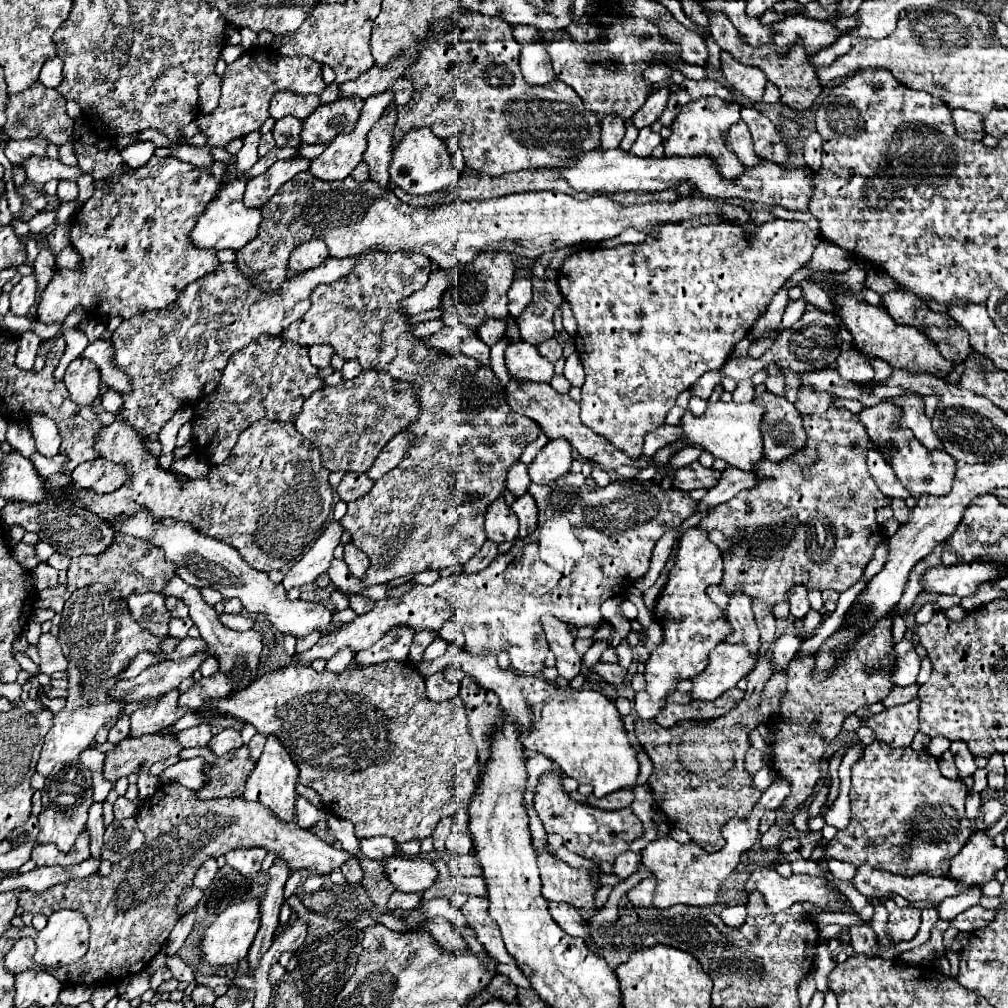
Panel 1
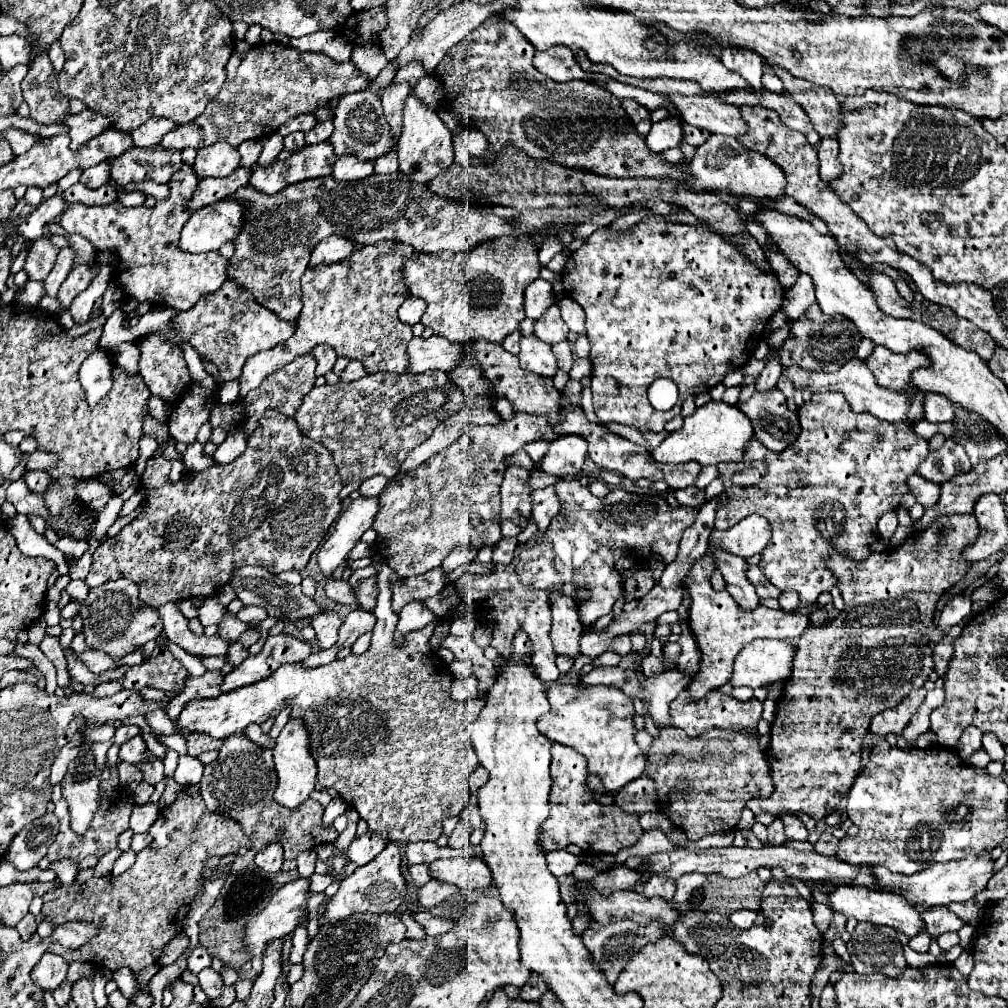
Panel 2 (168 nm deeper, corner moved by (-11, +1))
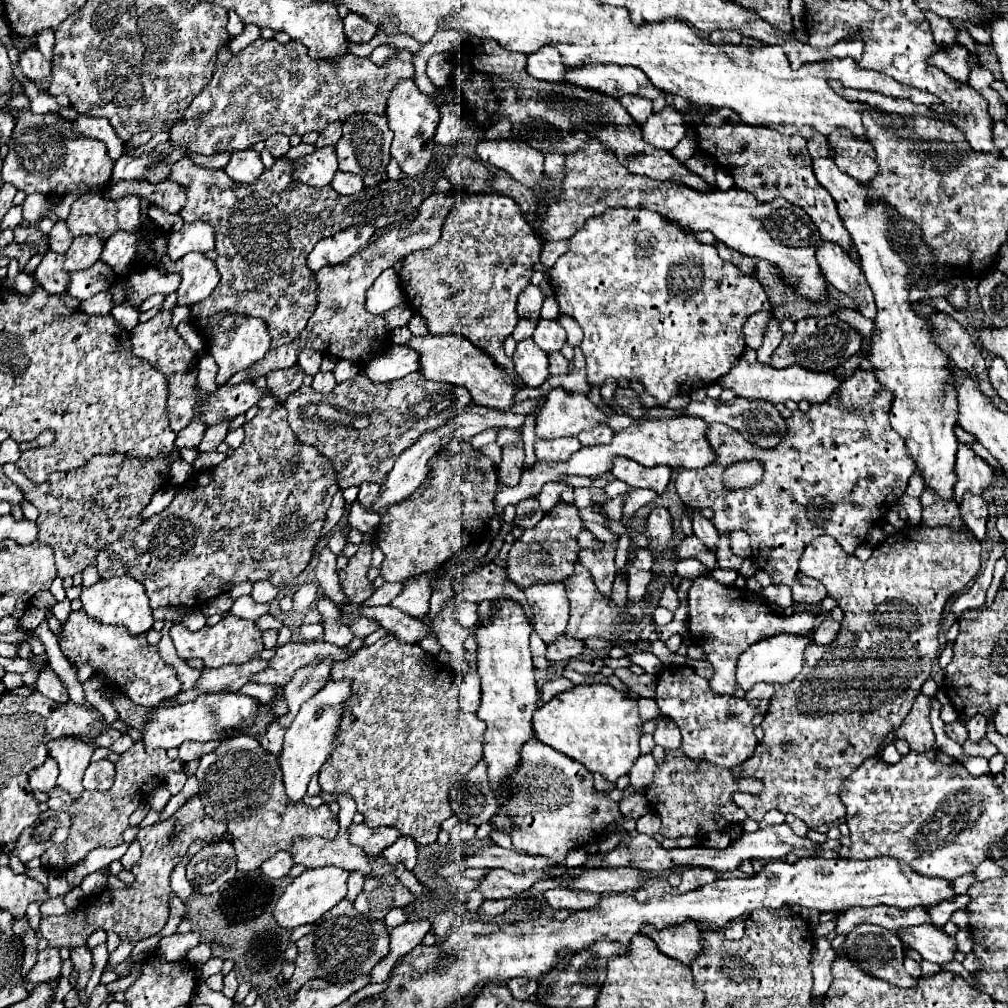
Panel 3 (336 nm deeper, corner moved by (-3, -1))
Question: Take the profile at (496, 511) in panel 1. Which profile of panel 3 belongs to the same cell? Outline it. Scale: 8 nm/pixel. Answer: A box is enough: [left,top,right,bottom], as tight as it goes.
[497,441,525,487]

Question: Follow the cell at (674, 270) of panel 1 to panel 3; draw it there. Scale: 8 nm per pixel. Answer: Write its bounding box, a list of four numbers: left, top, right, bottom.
[551,209,771,407]

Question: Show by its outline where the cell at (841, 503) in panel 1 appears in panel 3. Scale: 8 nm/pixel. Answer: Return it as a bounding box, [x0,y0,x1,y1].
[675,369,915,605]

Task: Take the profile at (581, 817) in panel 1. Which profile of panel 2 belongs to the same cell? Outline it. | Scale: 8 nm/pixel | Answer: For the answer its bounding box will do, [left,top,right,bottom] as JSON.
[541,743,643,855]

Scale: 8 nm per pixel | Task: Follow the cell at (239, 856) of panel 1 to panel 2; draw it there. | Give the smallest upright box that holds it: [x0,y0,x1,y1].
[255,843,285,873]

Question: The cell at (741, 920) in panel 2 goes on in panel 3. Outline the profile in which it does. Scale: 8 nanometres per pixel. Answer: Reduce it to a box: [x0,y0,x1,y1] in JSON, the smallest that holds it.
[723,919,745,939]

